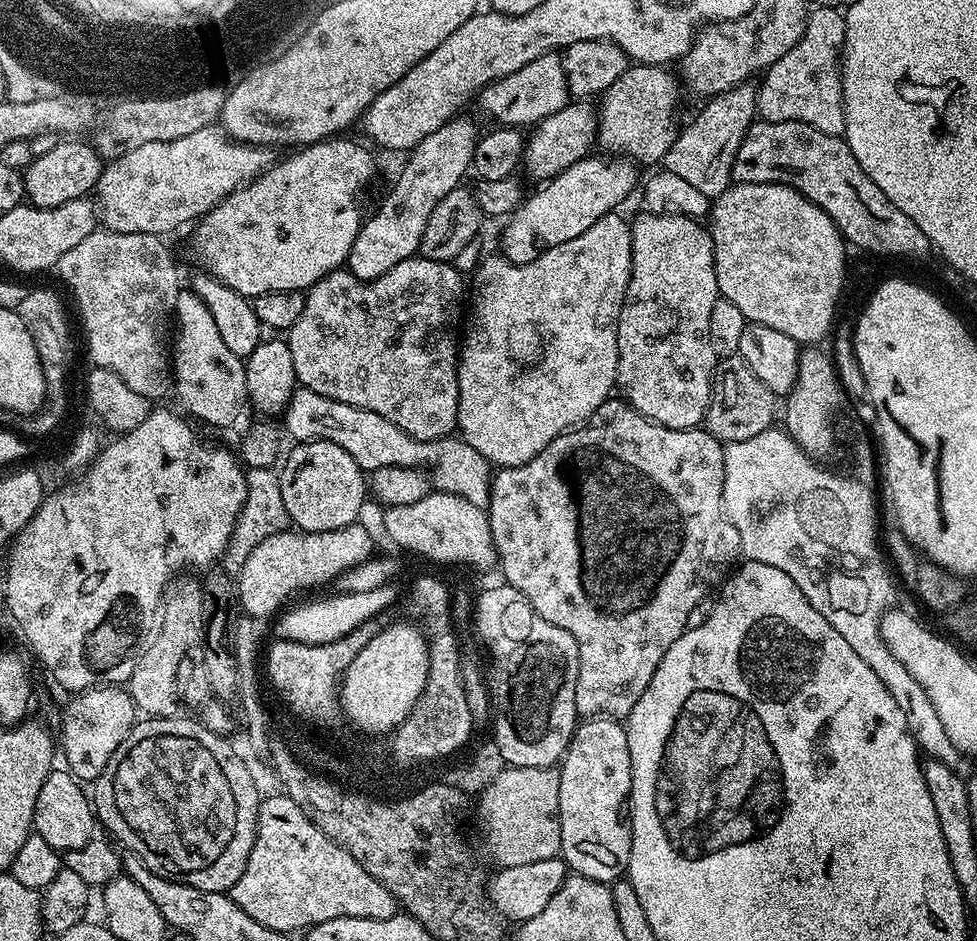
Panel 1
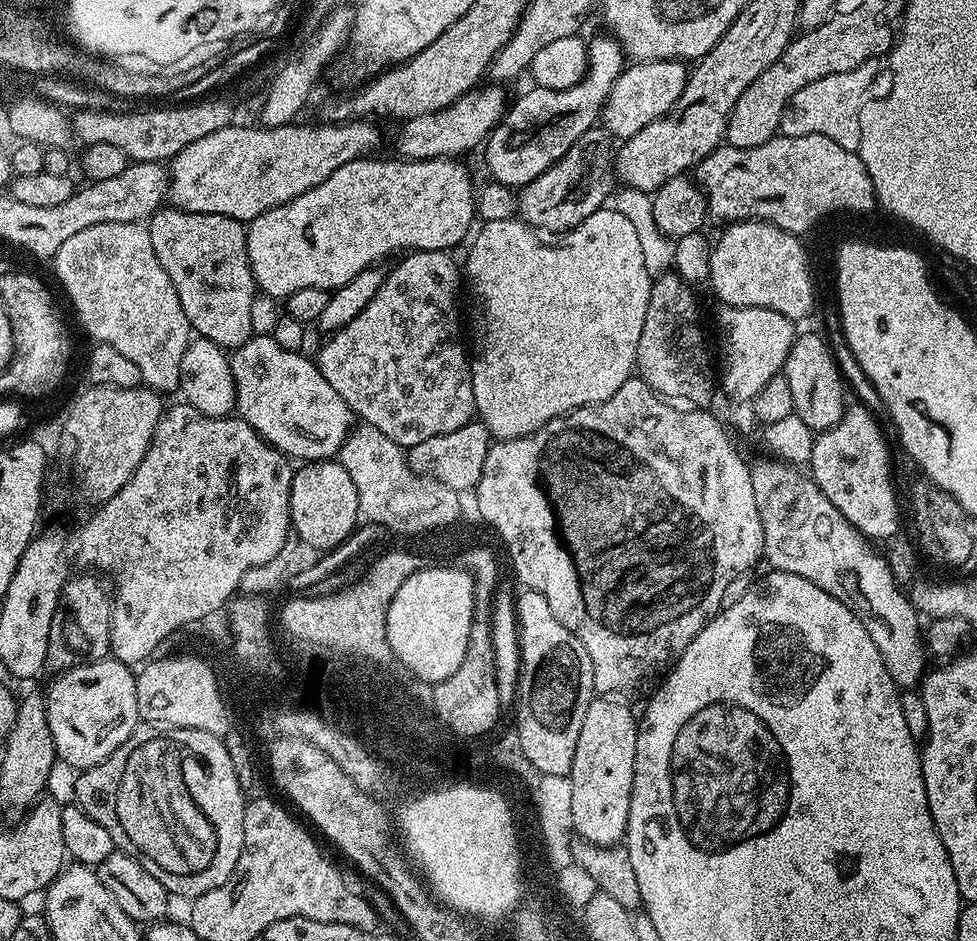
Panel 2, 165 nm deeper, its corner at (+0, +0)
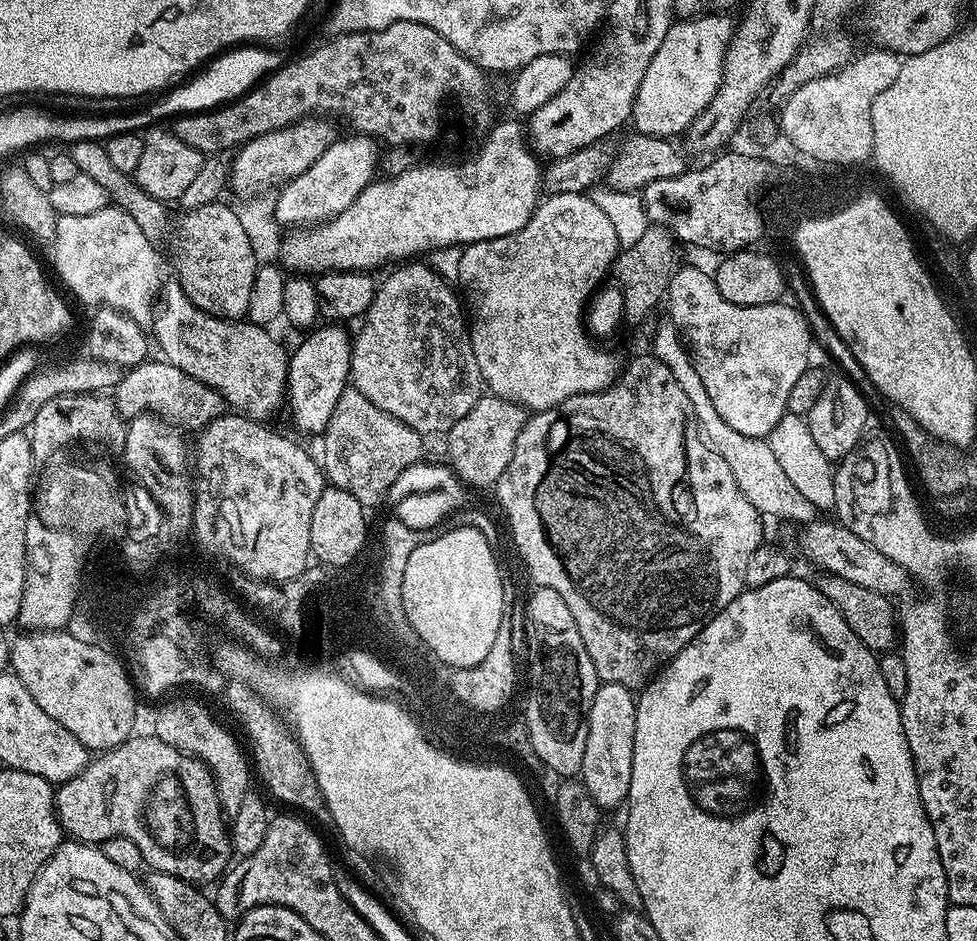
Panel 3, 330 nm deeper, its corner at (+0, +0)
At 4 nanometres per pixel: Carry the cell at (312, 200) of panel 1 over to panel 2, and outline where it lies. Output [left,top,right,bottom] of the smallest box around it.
[247,158,478,298]

